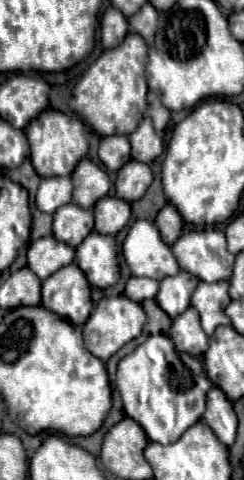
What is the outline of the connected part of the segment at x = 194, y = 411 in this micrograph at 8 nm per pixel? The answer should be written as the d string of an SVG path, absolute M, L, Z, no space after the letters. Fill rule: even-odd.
M166 334L149 336L140 348L136 348L132 354L122 358L118 362L116 384L122 394L124 412L130 418L138 420L138 424L142 424L144 432L148 434L148 439L158 444L175 442L186 428L190 428L190 424L202 418L206 392L212 386L204 372L202 362L188 354L178 354ZM172 370L178 370L178 374L182 374L182 382L178 382L174 390L170 388L170 382L168 382L172 378Z

